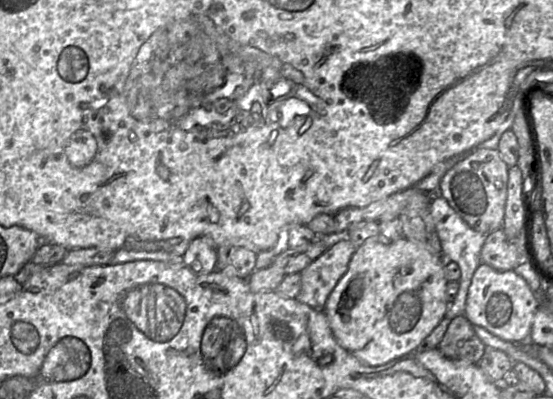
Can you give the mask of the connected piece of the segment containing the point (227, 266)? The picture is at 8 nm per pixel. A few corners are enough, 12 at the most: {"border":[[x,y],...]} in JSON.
{"border":[[216,247],[216,269],[248,279],[255,270],[250,249]]}

